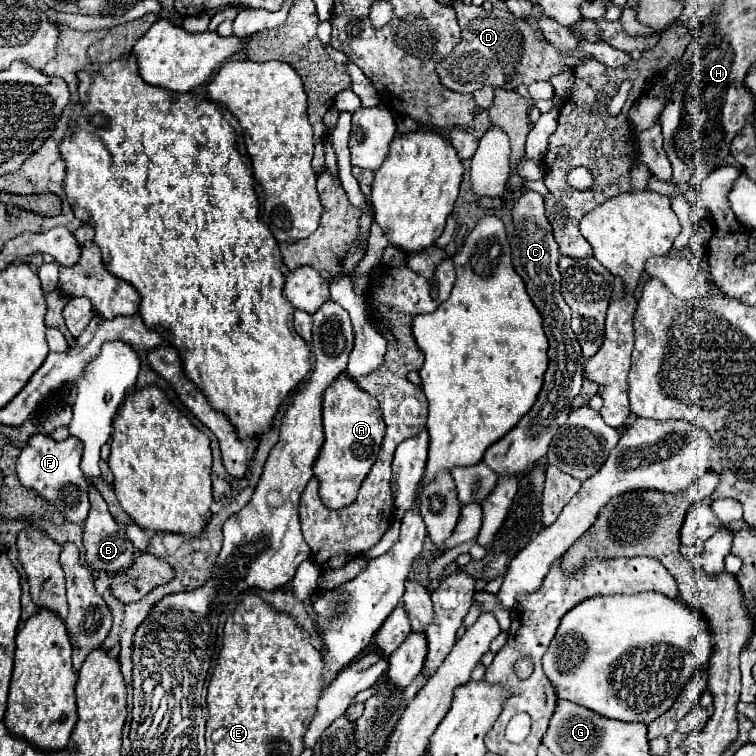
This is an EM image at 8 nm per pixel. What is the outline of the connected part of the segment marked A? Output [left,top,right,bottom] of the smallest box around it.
[312,372,384,508]

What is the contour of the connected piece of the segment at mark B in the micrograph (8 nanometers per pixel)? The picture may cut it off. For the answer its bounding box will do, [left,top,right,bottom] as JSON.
[84,486,136,574]

